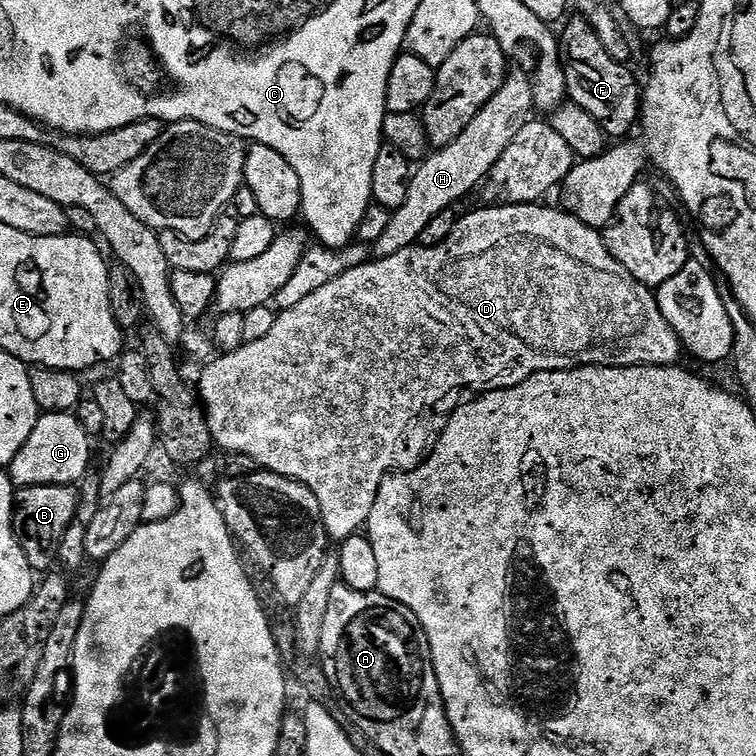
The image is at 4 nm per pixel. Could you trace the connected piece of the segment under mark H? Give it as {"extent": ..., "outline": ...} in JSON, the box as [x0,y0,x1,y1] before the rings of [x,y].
{"extent":[372,68,534,259],"outline":[[[514,68],[505,75],[498,91],[493,92],[489,102],[475,115],[462,134],[450,143],[435,149],[424,158],[412,173],[406,201],[392,212],[390,225],[372,245],[373,257],[380,259],[397,253],[398,250],[413,247],[419,241],[421,232],[430,219],[468,195],[487,179],[493,166],[506,152],[515,135],[528,124],[534,114],[532,82],[524,69]]]}

